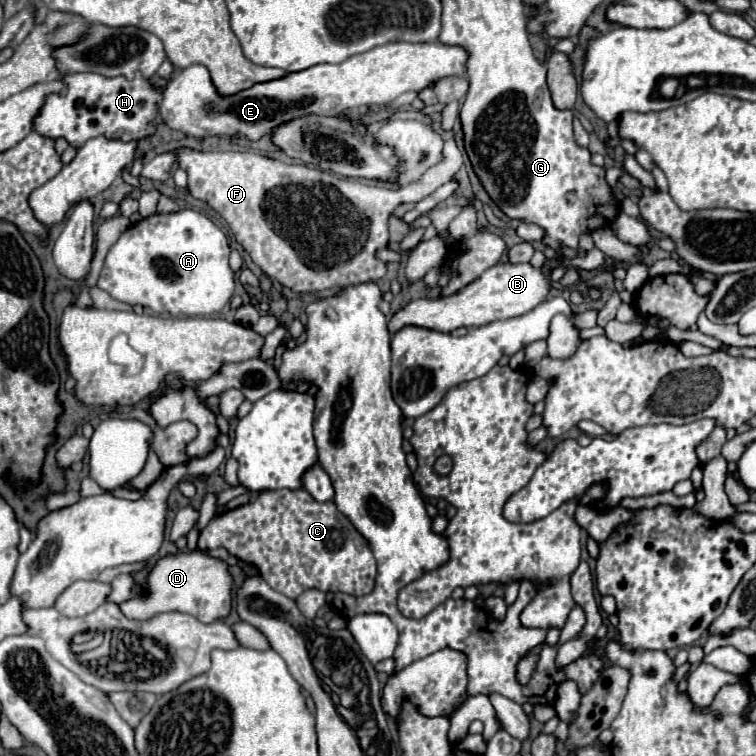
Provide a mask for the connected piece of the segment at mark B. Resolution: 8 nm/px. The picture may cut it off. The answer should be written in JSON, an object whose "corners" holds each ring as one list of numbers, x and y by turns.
{"corners":[[503,261,487,269,479,279,465,285,459,293,445,299,415,299,405,309,397,311,389,321,389,331,395,333,405,325,427,327,435,331,449,333,459,327,481,327,497,319,509,319,523,315,537,307,551,291,549,275,543,273,541,267,533,267,531,263,509,263]]}

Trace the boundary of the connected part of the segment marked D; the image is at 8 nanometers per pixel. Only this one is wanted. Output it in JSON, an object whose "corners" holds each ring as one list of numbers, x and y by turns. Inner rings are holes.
{"corners":[[199,551,177,553,177,555,163,557,151,569,151,573,147,577,147,587,151,587,151,599,135,599,135,603,121,603,119,607,129,619,149,619,151,615,157,615,157,613,181,611,181,613,197,617,203,623,213,623,215,619,227,617,229,611,231,611,231,585,233,585,233,579,231,579,231,575,227,571,227,563,225,561,209,557,209,555,199,553]]}

